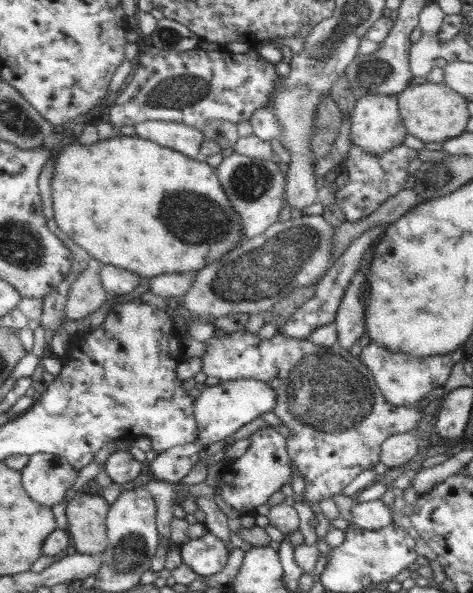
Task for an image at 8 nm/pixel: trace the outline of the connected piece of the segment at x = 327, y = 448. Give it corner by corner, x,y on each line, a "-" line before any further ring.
240,330
221,337
213,335
205,342
205,345
207,345
207,348
205,349
205,353
200,357
200,363
201,372
207,377
215,377
215,379
219,379
220,381
234,381
235,379
258,380
271,386
273,390
275,390
275,394
277,394
277,403
275,403
273,413
279,417
281,425
286,425
293,431
293,435
285,439
287,440
287,453
305,480
305,493
303,499
301,501
295,501
295,505
293,505
295,512
298,514
298,519
300,520
298,529
301,531
301,535
303,535
303,545
316,545
318,541
315,531
315,513
313,513
309,505
315,502
319,503
322,499
332,497
338,493
341,494
341,491
343,491
343,489
345,489
345,487
347,487
347,485
349,485
349,483
351,483
351,481
364,469
374,469
375,465
380,461
381,444
391,435
410,432
415,427
417,420
422,419
422,412
416,408
395,406
391,405
391,403
387,403
379,387
377,387
372,376
369,374
367,367
360,361
361,357
351,355
349,351
341,349
338,344
331,347
317,347
317,345
313,345
308,339
293,339
280,333
275,334
269,339
261,339
257,334
249,333
246,330

